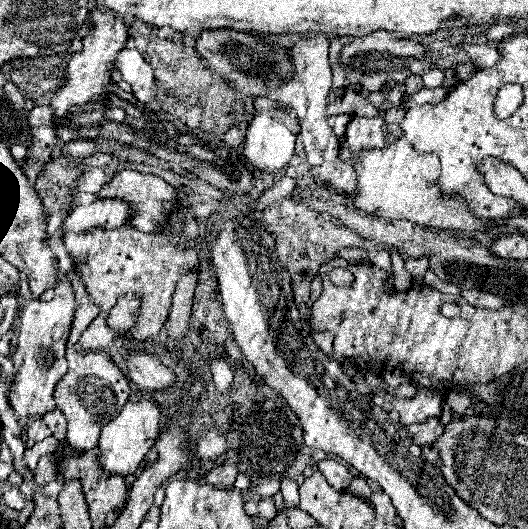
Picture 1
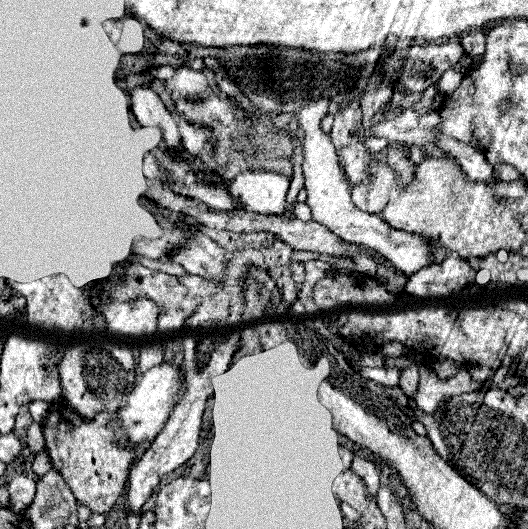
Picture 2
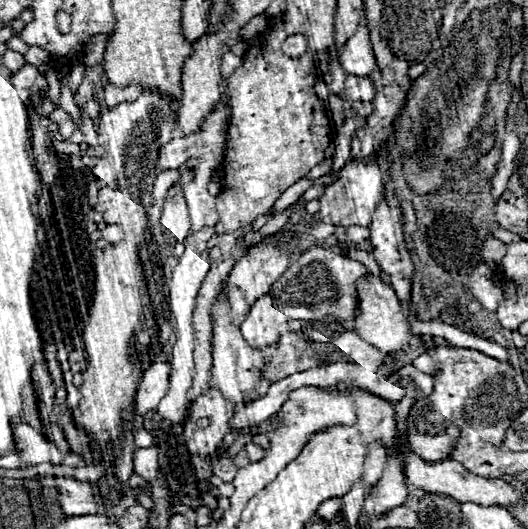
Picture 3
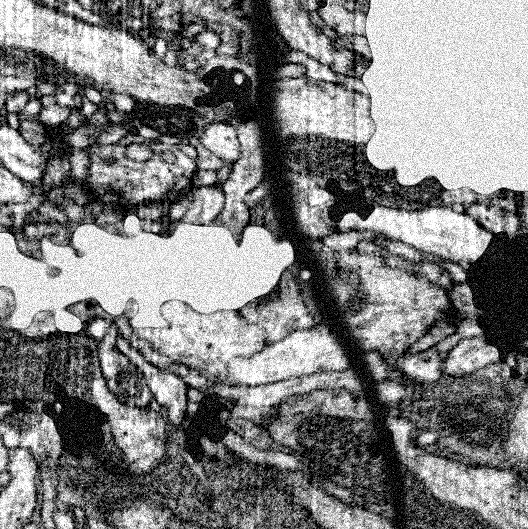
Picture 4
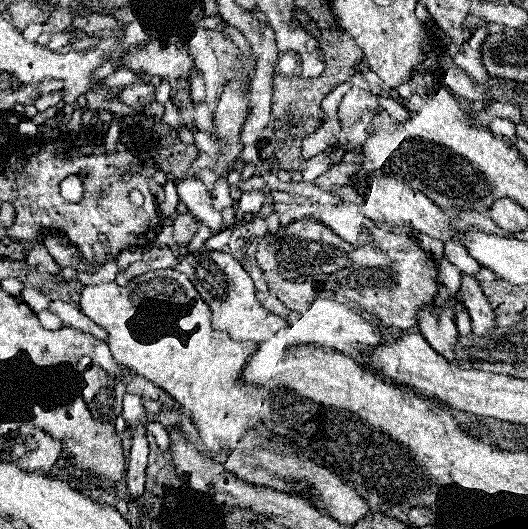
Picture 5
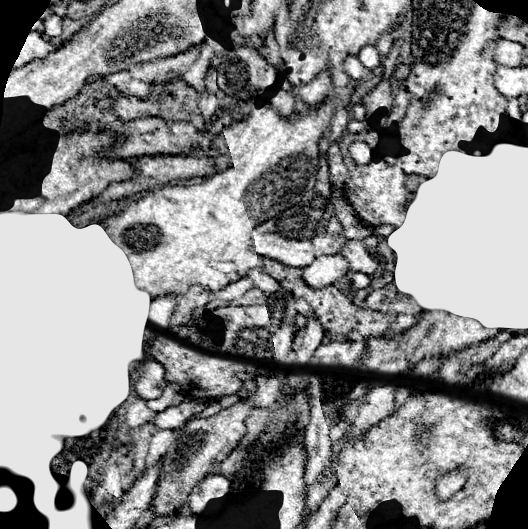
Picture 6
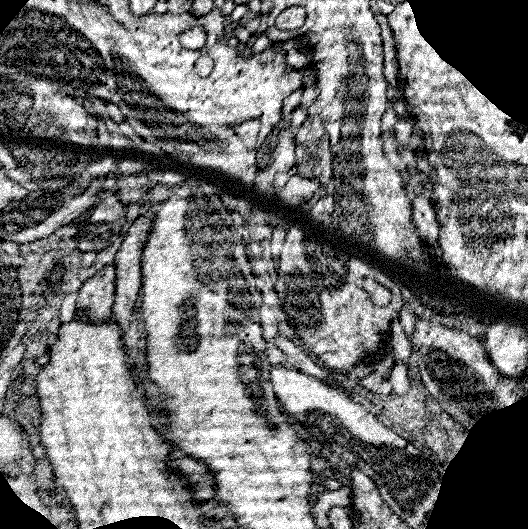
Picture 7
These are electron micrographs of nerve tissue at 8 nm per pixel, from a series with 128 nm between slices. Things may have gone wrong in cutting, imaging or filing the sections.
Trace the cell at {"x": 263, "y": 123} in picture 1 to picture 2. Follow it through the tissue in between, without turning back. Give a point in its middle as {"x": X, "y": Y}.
{"x": 267, "y": 193}

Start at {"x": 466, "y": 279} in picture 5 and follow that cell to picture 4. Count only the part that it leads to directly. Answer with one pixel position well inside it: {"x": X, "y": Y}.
{"x": 472, "y": 355}

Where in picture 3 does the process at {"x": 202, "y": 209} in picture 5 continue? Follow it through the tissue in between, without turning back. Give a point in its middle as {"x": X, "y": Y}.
{"x": 155, "y": 385}

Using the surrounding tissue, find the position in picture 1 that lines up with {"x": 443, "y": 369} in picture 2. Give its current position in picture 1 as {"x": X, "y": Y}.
{"x": 448, "y": 388}

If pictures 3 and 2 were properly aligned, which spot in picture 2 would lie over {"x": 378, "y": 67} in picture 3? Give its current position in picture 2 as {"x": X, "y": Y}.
{"x": 430, "y": 393}

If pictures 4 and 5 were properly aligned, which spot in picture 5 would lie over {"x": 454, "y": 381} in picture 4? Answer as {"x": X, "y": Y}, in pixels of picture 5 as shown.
{"x": 469, "y": 371}

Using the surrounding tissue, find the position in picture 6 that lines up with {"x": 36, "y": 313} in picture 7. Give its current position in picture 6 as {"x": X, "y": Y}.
{"x": 157, "y": 80}

